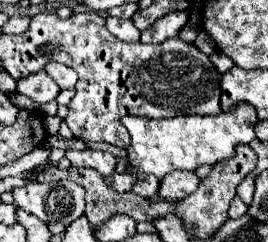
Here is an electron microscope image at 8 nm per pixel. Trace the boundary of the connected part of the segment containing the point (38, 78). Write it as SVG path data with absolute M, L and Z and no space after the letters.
M43 70L35 72L35 74L29 74L29 76L25 76L23 80L17 82L17 92L29 96L37 104L47 104L47 102L55 100L59 90L61 88Z

